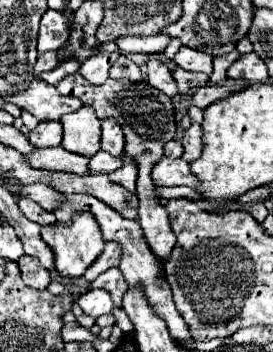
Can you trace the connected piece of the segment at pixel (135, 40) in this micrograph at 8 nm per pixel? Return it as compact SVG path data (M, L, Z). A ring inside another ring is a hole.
M163 34L157 36L119 36L115 44L119 46L121 52L143 52L143 54L161 54L165 50L169 38Z

